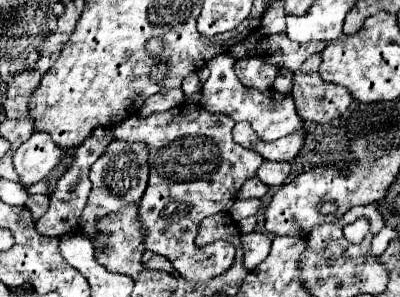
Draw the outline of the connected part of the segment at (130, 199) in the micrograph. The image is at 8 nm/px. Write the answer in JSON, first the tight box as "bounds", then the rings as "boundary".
{"bounds":[76,139,148,243],"boundary":[[[114,139],[112,145],[108,145],[106,153],[100,155],[100,159],[90,167],[90,181],[92,181],[92,191],[80,215],[80,223],[76,225],[76,231],[94,243],[98,235],[96,223],[102,217],[116,215],[116,211],[120,211],[126,205],[140,203],[140,197],[148,181],[148,149],[140,143],[126,143],[126,141]]]}

